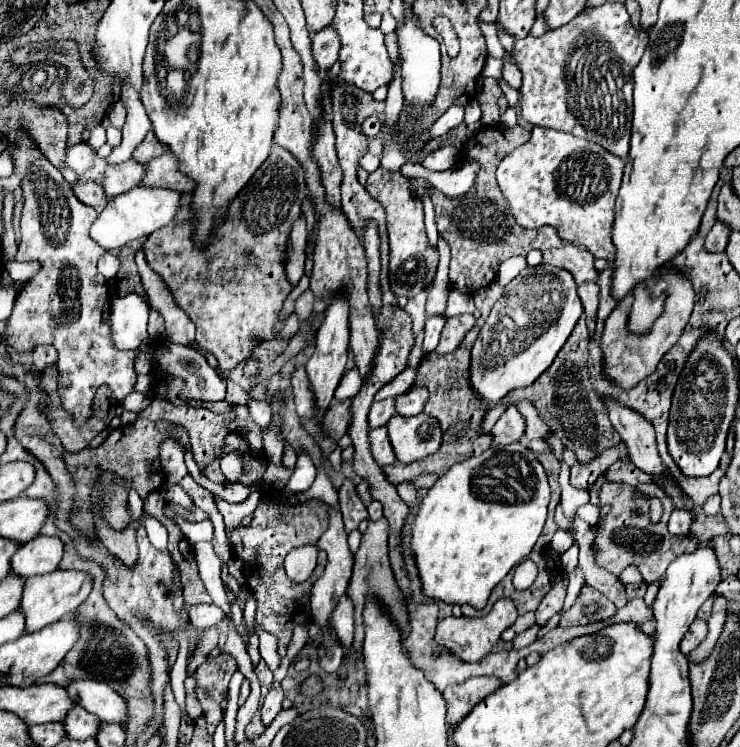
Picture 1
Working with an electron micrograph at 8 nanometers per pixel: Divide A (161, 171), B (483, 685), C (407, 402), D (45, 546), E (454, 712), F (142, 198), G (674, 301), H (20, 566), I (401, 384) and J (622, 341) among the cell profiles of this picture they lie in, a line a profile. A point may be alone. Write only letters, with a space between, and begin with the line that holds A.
A
B E
C
D H
F
G J
I

